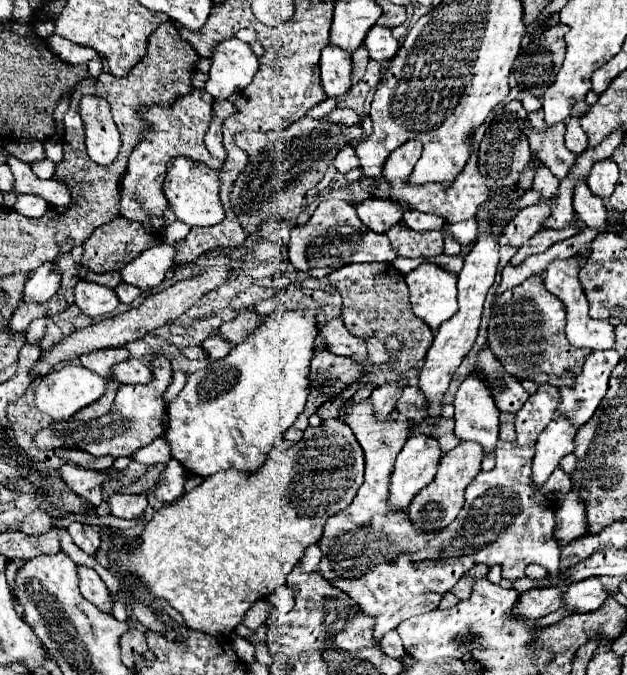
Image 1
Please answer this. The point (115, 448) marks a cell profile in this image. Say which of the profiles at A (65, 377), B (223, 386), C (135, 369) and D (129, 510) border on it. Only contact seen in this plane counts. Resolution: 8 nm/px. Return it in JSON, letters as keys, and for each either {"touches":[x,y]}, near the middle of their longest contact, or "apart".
{"A":{"touches":[62,420]},"B":{"touches":[166,420]},"C":{"touches":[140,383]},"D":"apart"}

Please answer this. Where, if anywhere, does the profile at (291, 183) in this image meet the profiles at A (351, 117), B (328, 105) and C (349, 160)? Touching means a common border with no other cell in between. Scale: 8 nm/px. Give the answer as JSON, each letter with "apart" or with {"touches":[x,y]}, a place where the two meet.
{"A":{"touches":[338,123]},"B":{"touches":[312,117]},"C":{"touches":[339,151]}}

